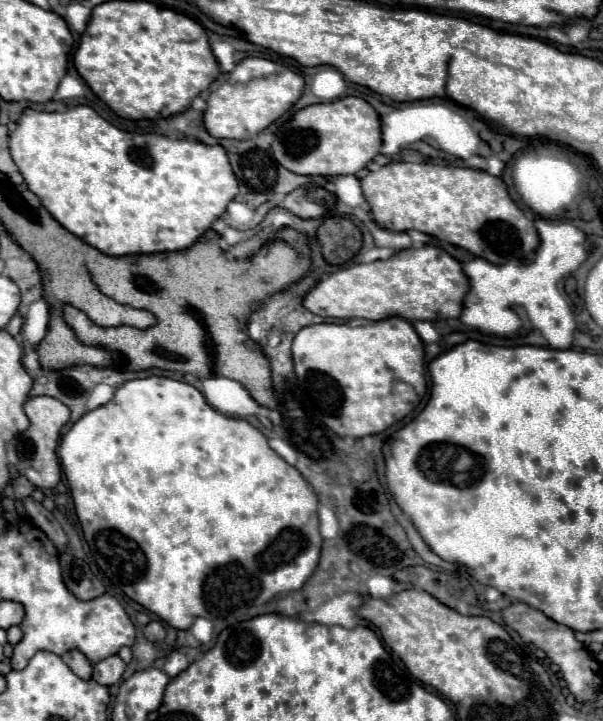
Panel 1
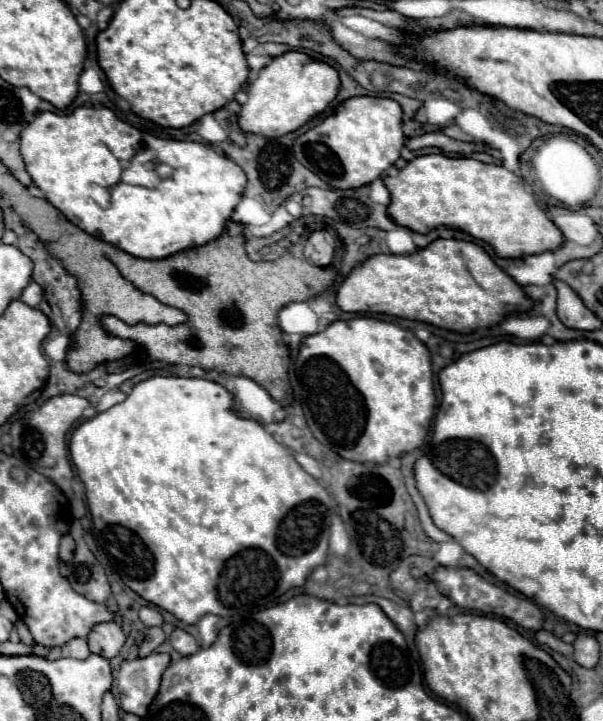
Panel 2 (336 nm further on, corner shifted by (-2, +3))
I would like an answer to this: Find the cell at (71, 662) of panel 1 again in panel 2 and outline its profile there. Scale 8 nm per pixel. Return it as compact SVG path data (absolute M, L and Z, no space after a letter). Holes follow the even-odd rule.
M73 638L71 642L67 642L63 648L53 648L49 650L47 658L53 660L53 658L61 658L61 656L69 656L69 658L77 658L77 660L83 660L87 658L91 652L89 652L89 646L83 638Z

